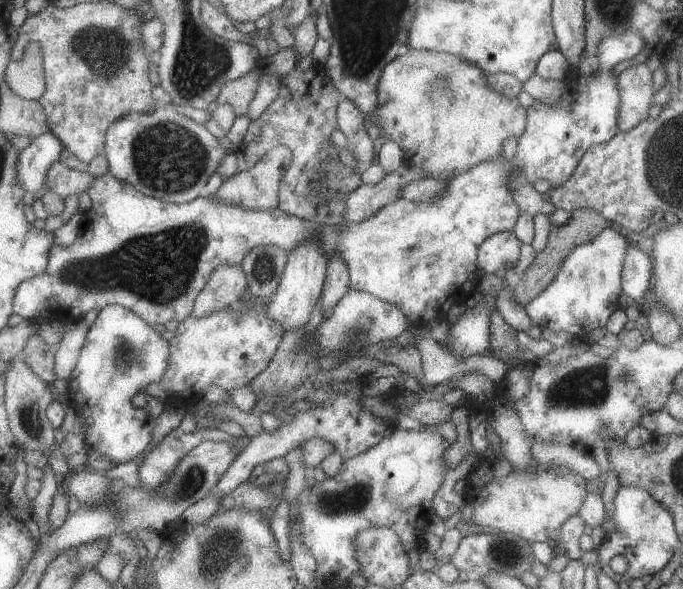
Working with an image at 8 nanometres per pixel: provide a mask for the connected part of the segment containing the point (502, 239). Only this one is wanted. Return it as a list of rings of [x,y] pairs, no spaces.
[[[500,231],[480,247],[478,268],[487,275],[513,268],[519,258],[520,241],[513,232]]]

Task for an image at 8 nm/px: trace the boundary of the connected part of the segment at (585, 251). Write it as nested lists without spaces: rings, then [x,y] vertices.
[[[610,227],[589,243],[575,246],[563,260],[553,281],[536,297],[524,305],[524,312],[534,324],[553,333],[567,332],[573,338],[586,336],[595,328],[602,328],[609,316],[620,308],[623,293],[620,273],[627,242]]]

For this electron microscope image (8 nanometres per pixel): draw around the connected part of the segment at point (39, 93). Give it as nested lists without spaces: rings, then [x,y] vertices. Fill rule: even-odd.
[[[31,42],[26,57],[12,61],[7,70],[7,81],[11,89],[29,101],[41,101],[47,93],[44,57],[39,42]]]

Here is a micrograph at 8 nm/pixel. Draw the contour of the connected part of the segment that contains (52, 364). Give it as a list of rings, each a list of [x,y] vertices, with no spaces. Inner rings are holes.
[[[35,334],[27,344],[24,360],[40,378],[45,380],[45,383],[53,383],[58,380],[56,350],[56,347],[45,344],[39,334]]]

